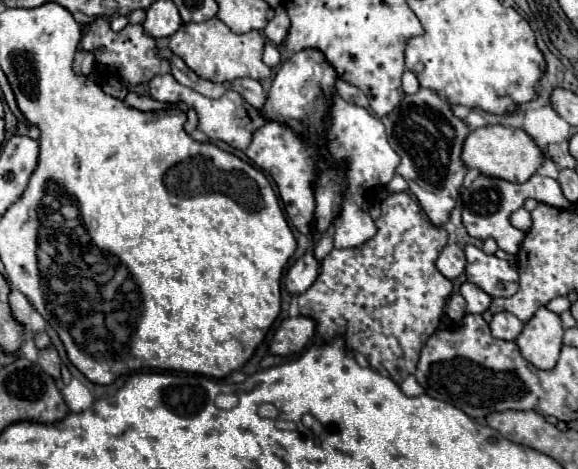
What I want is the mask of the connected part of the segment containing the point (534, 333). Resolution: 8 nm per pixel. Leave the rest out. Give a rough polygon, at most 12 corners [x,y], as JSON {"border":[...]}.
{"border":[[541,306],[515,342],[527,362],[559,360],[561,318]]}

